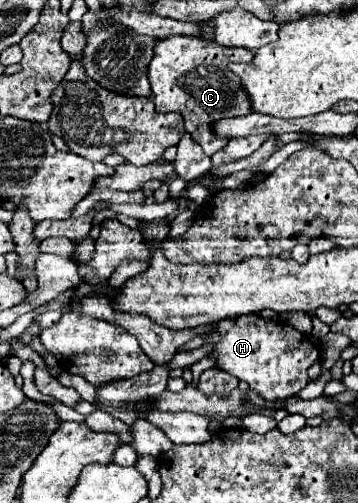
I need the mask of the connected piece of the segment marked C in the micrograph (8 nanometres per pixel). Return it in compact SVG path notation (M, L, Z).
M171 36L157 40L153 48L153 60L149 64L149 82L151 82L151 100L155 104L157 112L179 112L185 120L185 130L193 136L197 144L205 150L207 156L215 154L225 146L225 138L217 138L211 132L211 122L217 118L229 118L229 116L241 116L249 114L249 100L245 98L245 92L241 90L239 78L229 70L229 62L249 62L253 58L253 52L241 50L241 48L227 48L217 42L201 42L197 36Z

